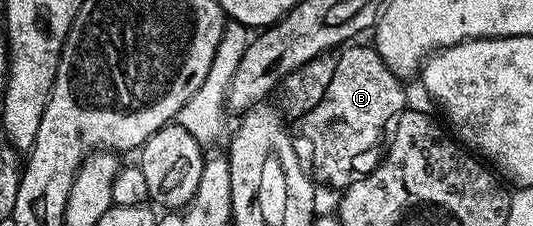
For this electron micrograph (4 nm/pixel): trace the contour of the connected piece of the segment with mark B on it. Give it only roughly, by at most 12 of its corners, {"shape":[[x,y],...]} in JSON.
{"shape":[[376,47],[340,49],[304,113],[312,179],[349,187],[353,163],[407,108]]}

